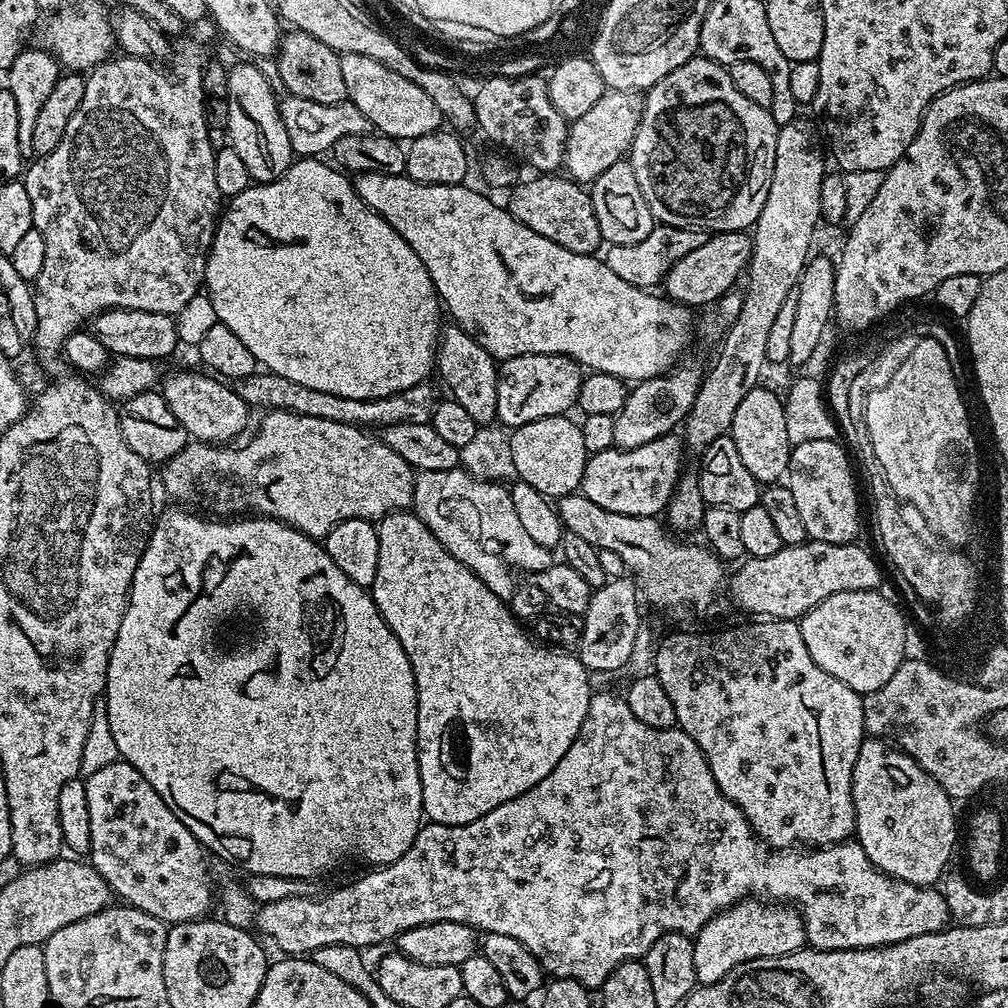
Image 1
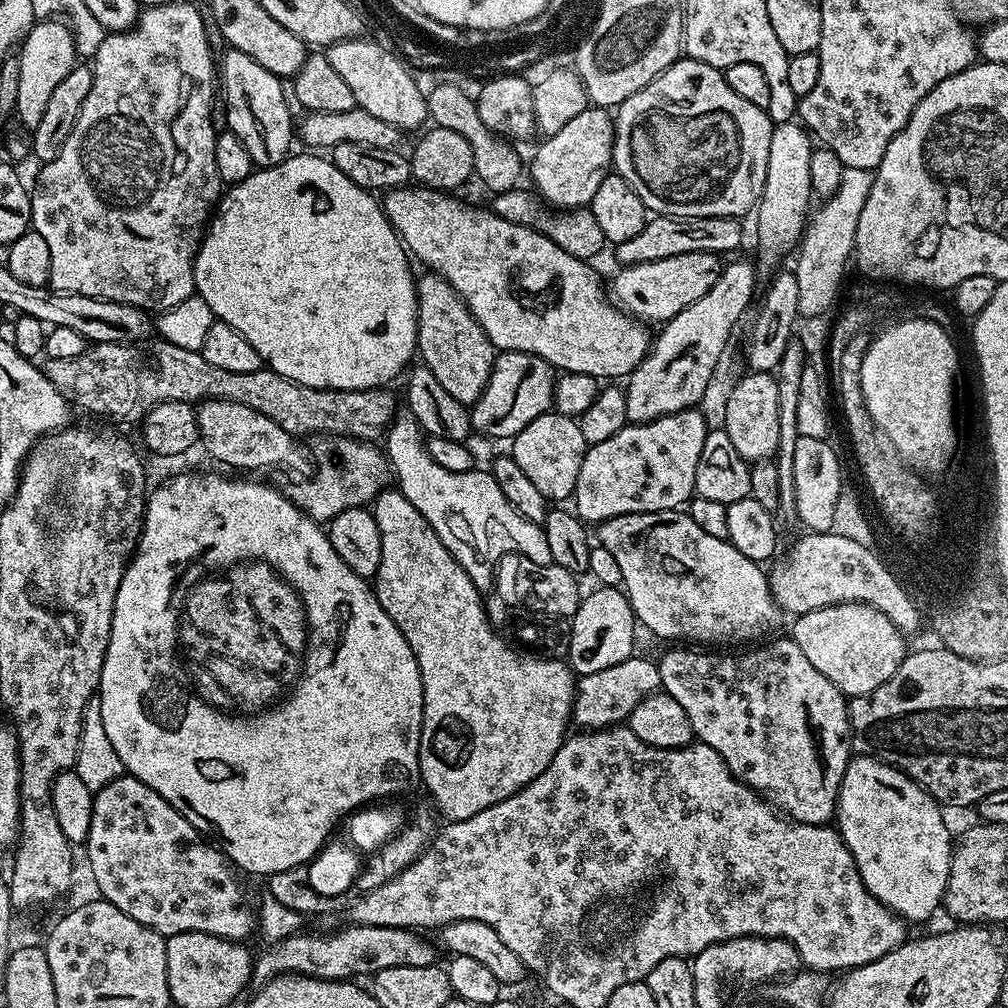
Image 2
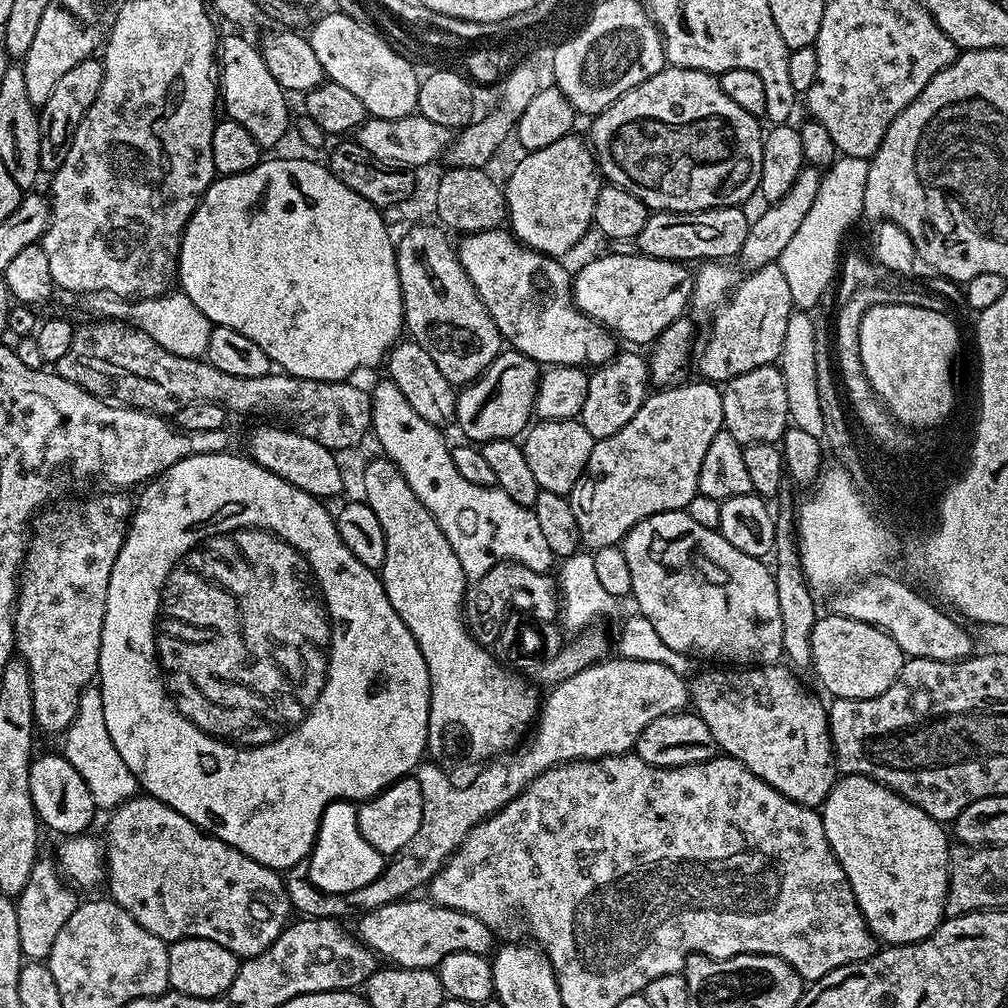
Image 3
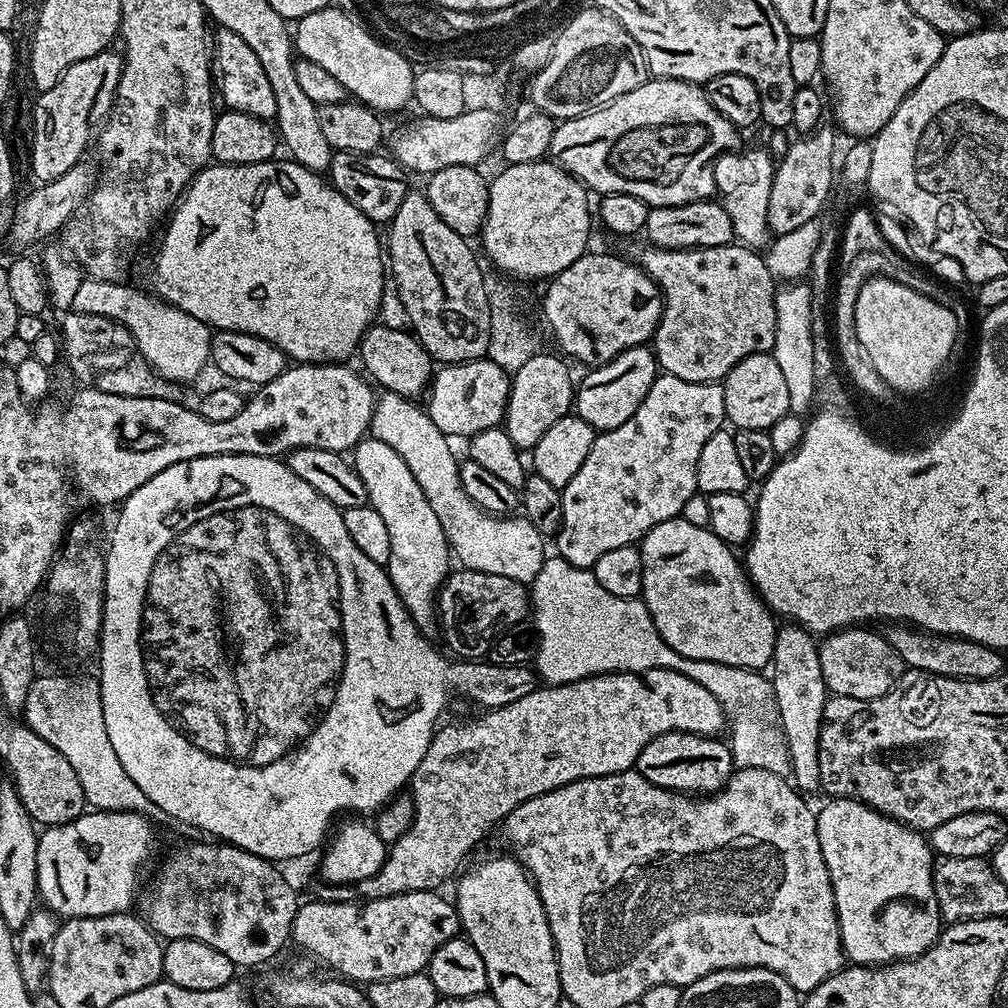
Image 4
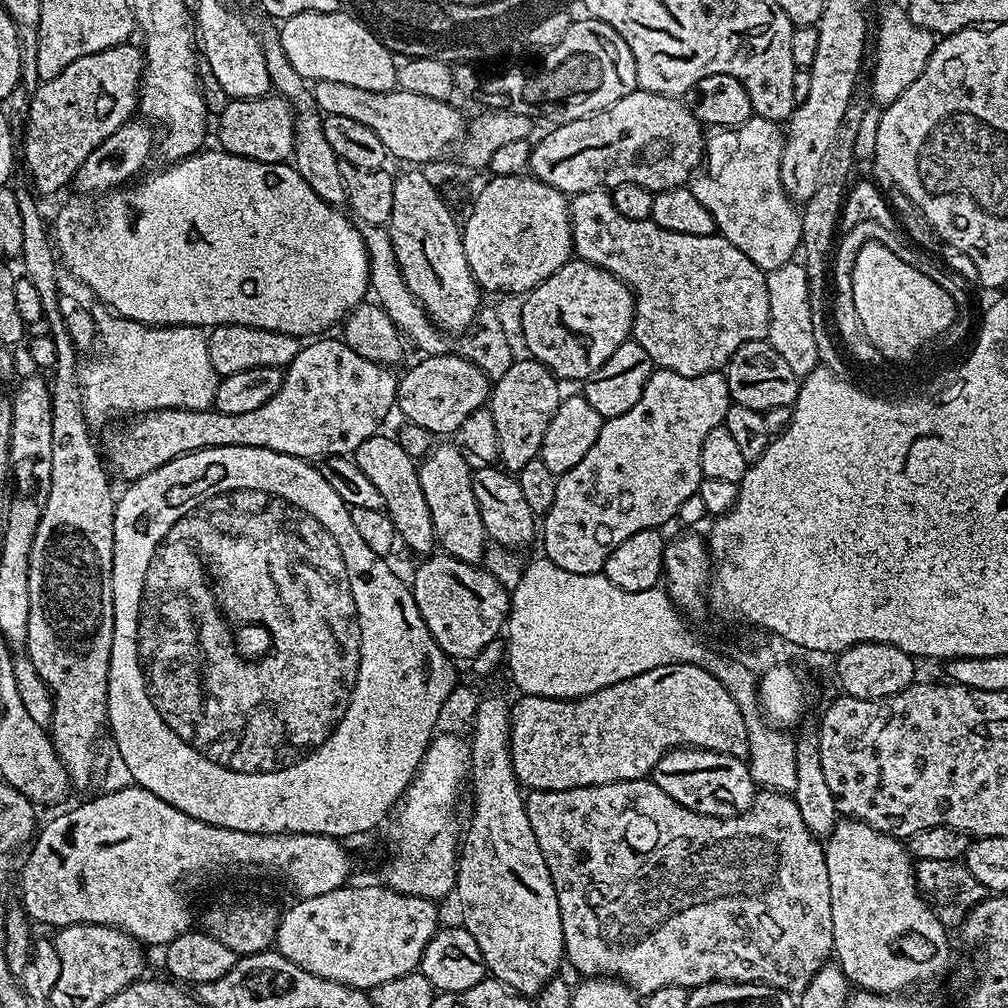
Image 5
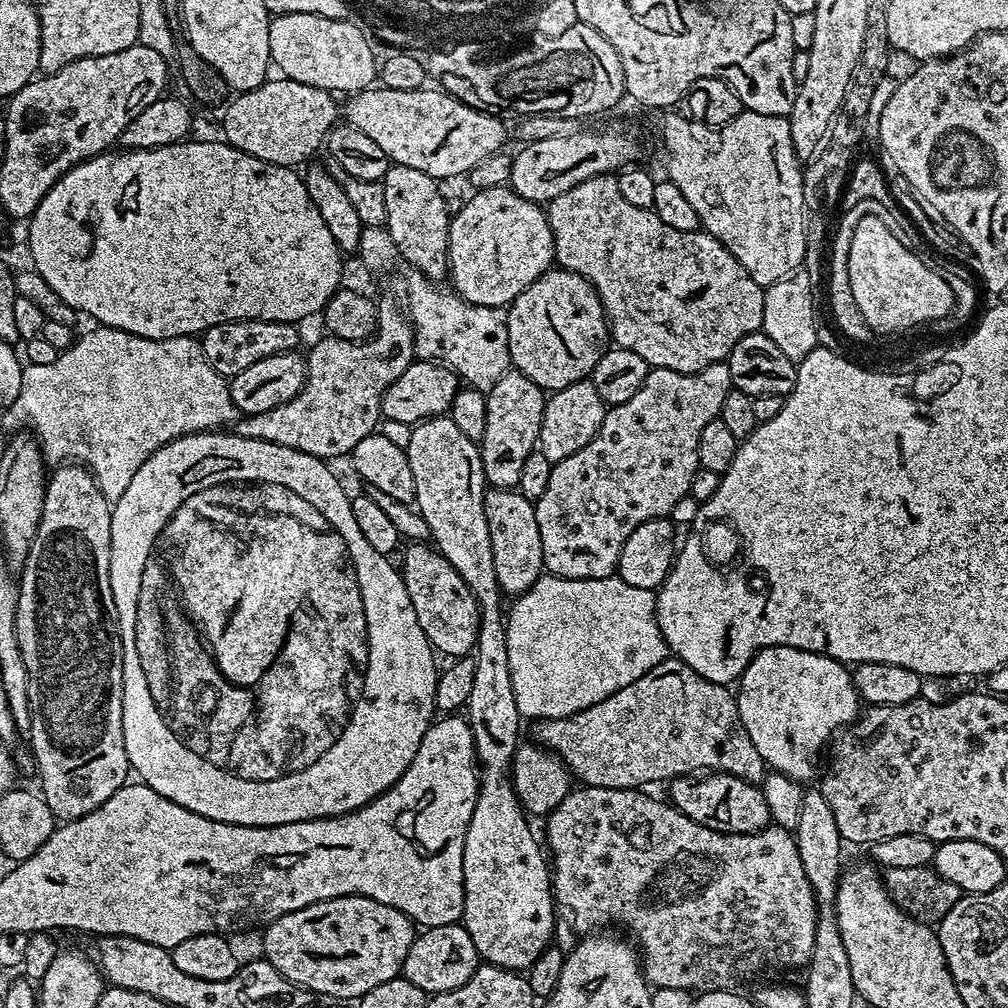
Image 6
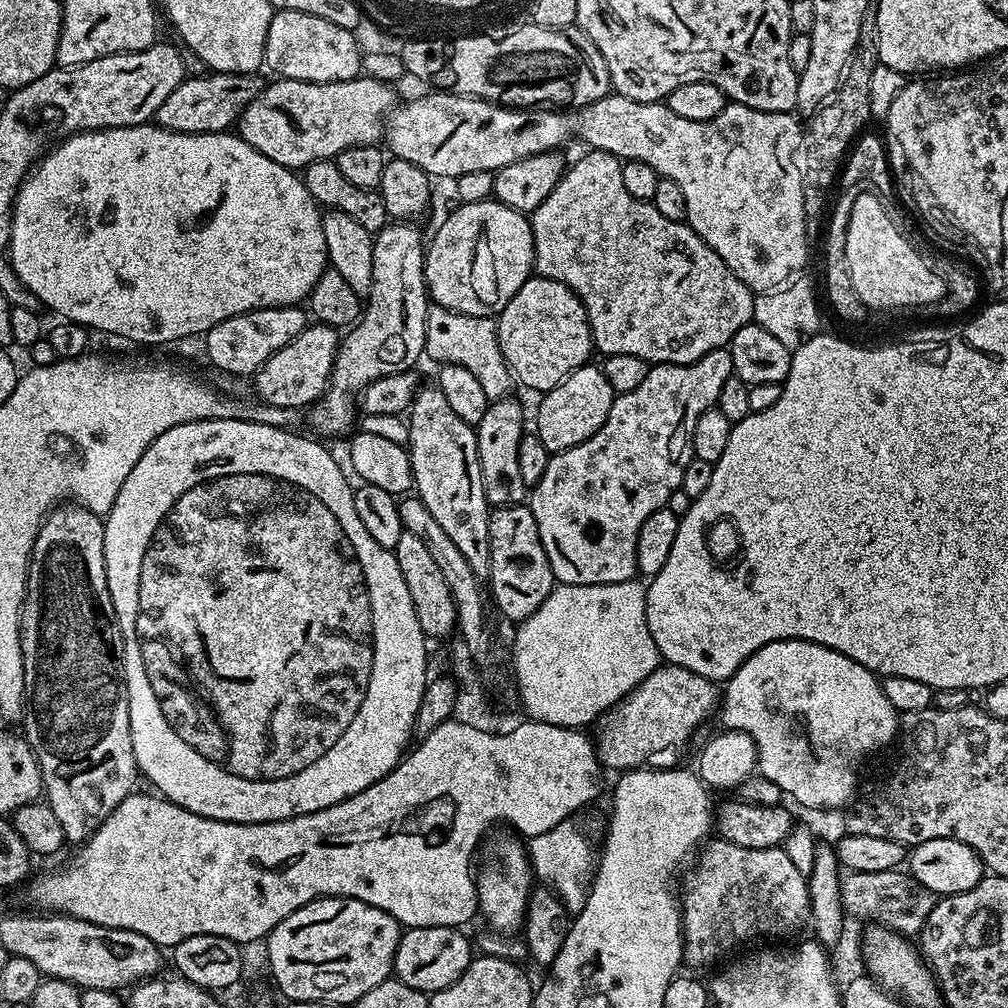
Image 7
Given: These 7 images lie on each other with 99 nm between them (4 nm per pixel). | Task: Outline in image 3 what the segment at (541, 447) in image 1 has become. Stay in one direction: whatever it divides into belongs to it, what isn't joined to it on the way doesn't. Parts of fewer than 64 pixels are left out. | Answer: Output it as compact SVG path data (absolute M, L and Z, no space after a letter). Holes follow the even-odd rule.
M579 419L540 420L533 423L522 436L522 447L526 462L534 474L534 482L538 482L542 492L563 496L572 491L574 482L578 482L584 472L586 462L590 462L593 443L590 430L586 430Z

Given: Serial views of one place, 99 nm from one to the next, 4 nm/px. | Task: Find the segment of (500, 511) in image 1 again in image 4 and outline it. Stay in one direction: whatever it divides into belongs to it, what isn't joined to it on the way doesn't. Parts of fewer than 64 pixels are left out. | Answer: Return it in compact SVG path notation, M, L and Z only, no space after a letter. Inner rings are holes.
M381 391L374 406L371 435L386 442L386 446L396 451L402 462L410 466L410 474L414 474L418 486L422 486L426 502L430 502L434 514L438 514L438 522L442 522L451 555L455 559L457 556L467 571L498 574L522 585L531 585L538 578L538 570L542 570L546 559L545 537L523 515L497 516L484 511L468 497L460 481L460 464L448 445L451 444L449 437L434 426L427 411L418 405L415 399Z

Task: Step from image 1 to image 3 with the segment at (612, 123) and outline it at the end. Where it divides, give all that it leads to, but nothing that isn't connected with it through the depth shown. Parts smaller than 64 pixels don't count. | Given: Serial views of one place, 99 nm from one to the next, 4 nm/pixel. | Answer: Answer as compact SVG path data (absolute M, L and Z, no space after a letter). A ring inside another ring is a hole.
M569 134L542 149L525 151L503 185L507 204L506 224L521 244L547 256L564 255L593 227L594 202L602 187L602 177L593 152Z

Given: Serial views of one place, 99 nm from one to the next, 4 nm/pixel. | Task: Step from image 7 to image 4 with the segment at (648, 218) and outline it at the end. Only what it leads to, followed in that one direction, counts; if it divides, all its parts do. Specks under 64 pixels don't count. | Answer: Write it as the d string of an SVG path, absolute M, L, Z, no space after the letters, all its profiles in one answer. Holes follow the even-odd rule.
M739 242L717 248L670 250L648 246L645 249L638 257L638 263L659 286L660 294L664 297L664 309L654 337L654 351L657 365L667 375L682 378L686 382L720 382L733 366L742 362L742 358L755 352L772 351L776 333L774 302L778 284L759 251Z

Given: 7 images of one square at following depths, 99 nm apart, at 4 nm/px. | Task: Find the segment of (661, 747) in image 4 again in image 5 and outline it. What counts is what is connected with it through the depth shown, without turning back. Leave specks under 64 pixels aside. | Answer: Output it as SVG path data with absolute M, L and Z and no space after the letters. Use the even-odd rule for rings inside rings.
M675 748L653 766L650 778L665 794L674 798L674 802L703 816L717 816L723 820L745 812L758 791L743 759L710 749Z

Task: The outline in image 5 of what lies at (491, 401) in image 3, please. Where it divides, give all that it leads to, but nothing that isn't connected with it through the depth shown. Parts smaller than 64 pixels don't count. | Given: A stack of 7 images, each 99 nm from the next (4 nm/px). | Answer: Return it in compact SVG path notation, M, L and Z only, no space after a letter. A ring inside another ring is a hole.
M452 354L429 356L425 355L420 361L409 370L405 376L399 377L396 386L396 407L397 413L401 412L407 423L417 424L425 428L428 433L436 438L444 438L447 432L459 433L462 422L474 414L474 410L485 407L490 400L490 379L487 374L474 365L463 354Z

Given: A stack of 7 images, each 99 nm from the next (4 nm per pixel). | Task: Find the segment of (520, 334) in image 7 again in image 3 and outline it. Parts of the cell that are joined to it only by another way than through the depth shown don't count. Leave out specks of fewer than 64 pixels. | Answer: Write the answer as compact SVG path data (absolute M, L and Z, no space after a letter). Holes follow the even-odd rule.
M612 252L582 265L572 282L572 303L579 312L584 312L621 341L629 340L632 346L648 346L666 326L685 315L684 307L687 309L690 304L694 276L687 263L632 252Z

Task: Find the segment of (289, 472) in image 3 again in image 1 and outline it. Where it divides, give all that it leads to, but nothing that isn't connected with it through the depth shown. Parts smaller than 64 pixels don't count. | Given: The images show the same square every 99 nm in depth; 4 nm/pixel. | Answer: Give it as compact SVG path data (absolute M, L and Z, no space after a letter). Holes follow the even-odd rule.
M176 372L173 376L165 375L162 380L162 395L166 406L170 406L174 418L182 422L193 441L202 444L231 445L235 436L245 435L244 427L247 426L250 415L248 404L242 398L238 398L235 387L229 386L223 379L200 372Z

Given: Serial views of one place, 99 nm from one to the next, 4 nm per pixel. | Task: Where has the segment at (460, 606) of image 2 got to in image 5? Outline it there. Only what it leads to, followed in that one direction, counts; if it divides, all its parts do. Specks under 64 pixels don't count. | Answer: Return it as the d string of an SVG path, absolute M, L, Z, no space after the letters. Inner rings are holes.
M377 434L366 438L366 442L358 446L354 459L362 470L362 474L366 474L366 478L370 478L370 482L374 482L375 489L382 494L384 511L394 522L399 543L405 544L412 552L431 553L434 548L432 519L430 518L430 506L425 505L426 494L422 494L417 461L409 452L402 450L399 439L392 437L391 440L390 437L384 435Z

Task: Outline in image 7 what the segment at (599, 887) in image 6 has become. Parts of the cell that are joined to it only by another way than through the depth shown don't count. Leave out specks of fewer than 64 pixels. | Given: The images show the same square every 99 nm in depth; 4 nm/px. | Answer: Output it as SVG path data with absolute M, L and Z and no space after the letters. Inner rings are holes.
M712 838L699 849L698 861L700 865L692 872L692 877L688 880L688 889L682 892L682 919L684 922L684 959L685 965L689 964L692 968L708 968L711 964L719 965L727 952L735 950L739 944L744 944L748 939L756 940L759 936L788 936L800 923L807 921L810 916L808 907L808 882L794 862L790 862L790 854L781 846L778 848L767 848L766 850L750 850L746 846L738 846L734 842L723 838Z

